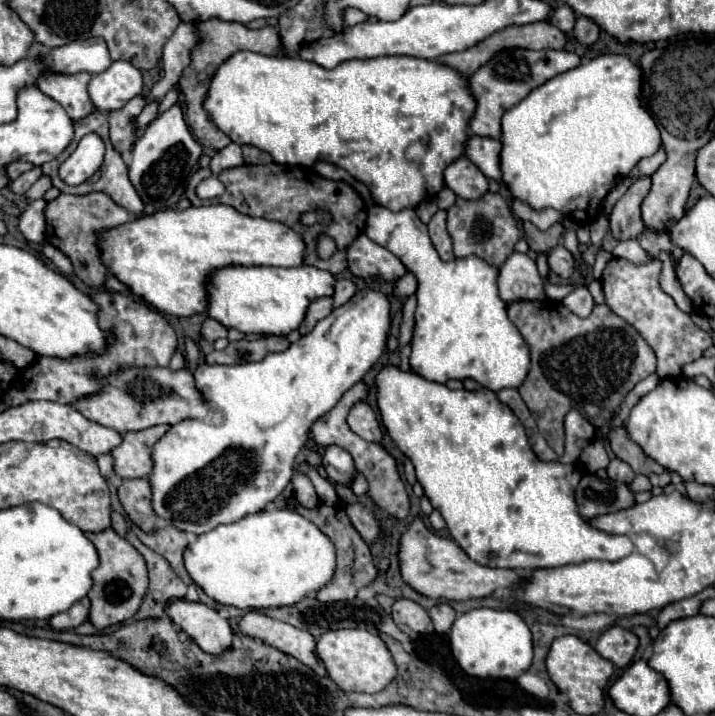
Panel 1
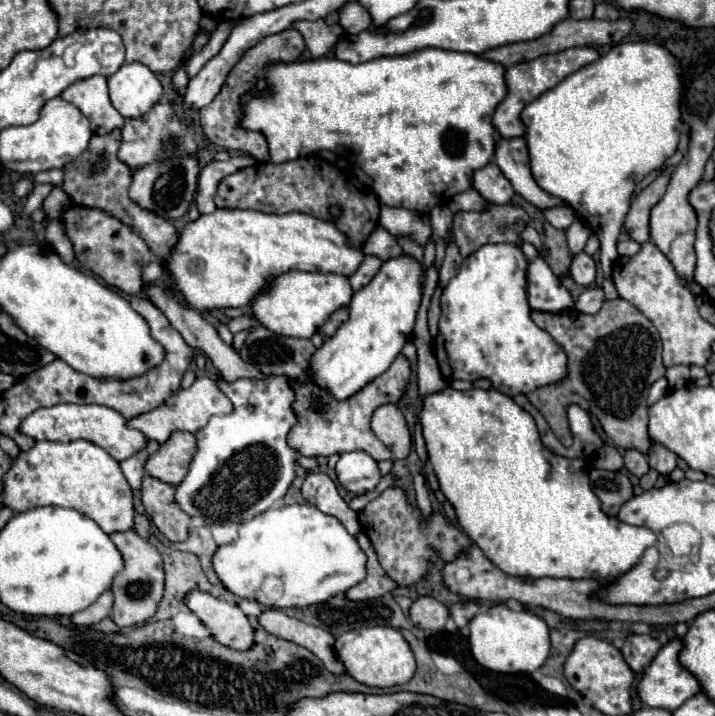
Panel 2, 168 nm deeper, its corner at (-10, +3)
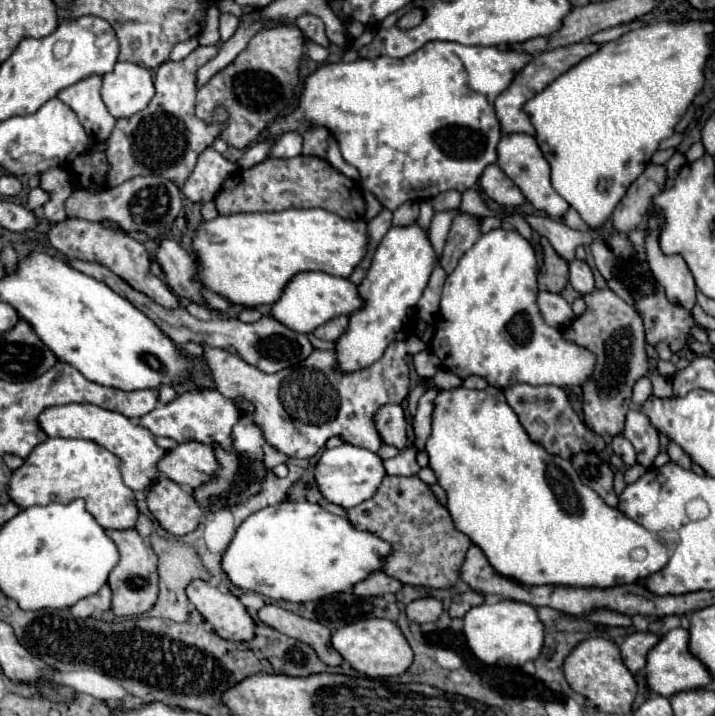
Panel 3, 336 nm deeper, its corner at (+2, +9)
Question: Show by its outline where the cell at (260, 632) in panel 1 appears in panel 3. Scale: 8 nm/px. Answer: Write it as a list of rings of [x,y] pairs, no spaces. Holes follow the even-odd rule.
[[[266,604],[258,612],[258,618],[266,626],[312,646],[316,650],[318,658],[324,664],[328,664],[328,666],[340,666],[342,664],[342,656],[332,648],[330,630],[324,624],[314,622],[314,620],[306,620],[306,618],[302,618],[298,614],[292,614],[288,610],[282,610],[274,604]]]

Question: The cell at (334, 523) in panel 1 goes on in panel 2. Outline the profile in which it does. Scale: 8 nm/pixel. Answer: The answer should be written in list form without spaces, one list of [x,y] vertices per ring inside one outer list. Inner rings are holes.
[[[364,532],[358,534],[358,544],[364,550],[364,554],[368,556],[368,576],[366,576],[366,580],[362,580],[354,588],[350,588],[346,592],[346,596],[350,600],[372,600],[372,598],[380,598],[392,590],[396,590],[398,584],[378,564],[376,552],[374,552],[374,548],[372,548],[372,544]]]

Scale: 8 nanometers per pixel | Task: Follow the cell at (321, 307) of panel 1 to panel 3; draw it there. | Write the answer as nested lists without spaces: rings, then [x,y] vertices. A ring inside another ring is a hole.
[[[336,316],[336,318],[328,320],[326,324],[318,326],[318,328],[314,330],[314,336],[320,338],[320,340],[330,340],[330,342],[334,342],[334,340],[346,330],[346,326],[348,326],[348,316]]]

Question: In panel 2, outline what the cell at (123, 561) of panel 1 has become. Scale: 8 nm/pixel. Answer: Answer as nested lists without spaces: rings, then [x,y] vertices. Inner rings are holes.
[[[134,530],[116,532],[110,536],[116,548],[122,552],[124,558],[124,570],[114,578],[112,592],[114,592],[114,608],[112,608],[112,620],[124,628],[134,624],[144,624],[156,614],[156,608],[162,600],[164,592],[164,568],[162,568],[162,556],[160,552],[144,538],[140,538]]]

